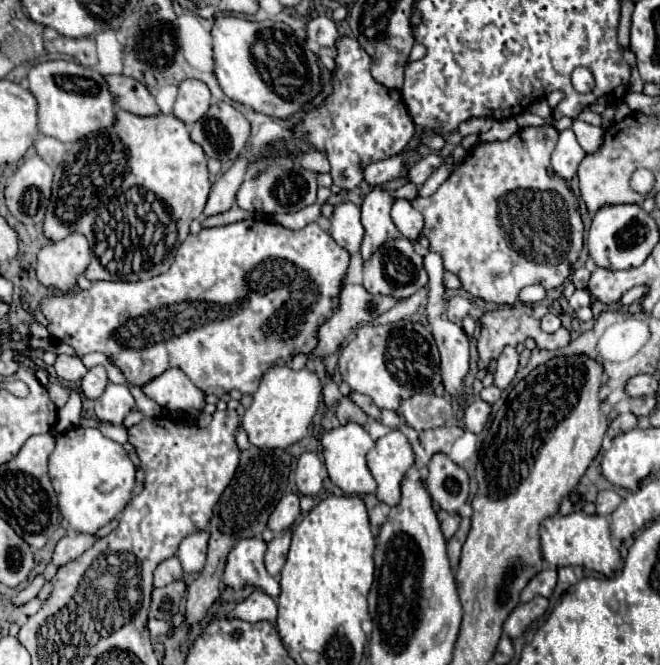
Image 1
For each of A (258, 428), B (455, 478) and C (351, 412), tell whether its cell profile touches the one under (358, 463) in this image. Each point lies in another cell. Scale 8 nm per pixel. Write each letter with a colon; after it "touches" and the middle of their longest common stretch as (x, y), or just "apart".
A: apart
B: apart
C: touches (353, 422)

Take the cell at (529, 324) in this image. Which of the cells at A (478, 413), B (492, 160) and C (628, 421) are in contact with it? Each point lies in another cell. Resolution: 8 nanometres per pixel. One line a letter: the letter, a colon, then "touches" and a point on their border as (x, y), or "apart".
A: apart
B: touches (509, 305)
C: apart

